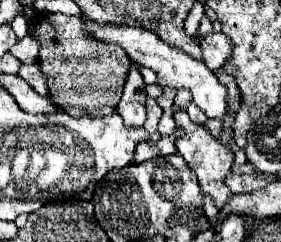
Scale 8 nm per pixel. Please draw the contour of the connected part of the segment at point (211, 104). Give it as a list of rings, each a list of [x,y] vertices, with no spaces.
[[[83,17],[85,23],[85,31],[87,35],[91,35],[97,41],[103,43],[115,43],[119,47],[123,47],[123,51],[129,55],[129,59],[139,65],[139,67],[147,67],[153,69],[157,73],[157,83],[163,89],[163,95],[157,99],[157,103],[163,107],[163,115],[158,125],[158,131],[161,136],[171,135],[176,124],[172,116],[172,105],[179,87],[185,87],[193,93],[193,101],[205,111],[207,117],[211,119],[223,119],[225,111],[227,111],[227,91],[225,87],[217,81],[217,77],[213,75],[213,71],[209,71],[201,61],[189,57],[187,53],[181,53],[179,49],[173,49],[171,45],[167,45],[165,41],[159,39],[159,35],[155,35],[153,31],[145,29],[145,27],[131,27],[131,25],[97,25],[95,21]]]

